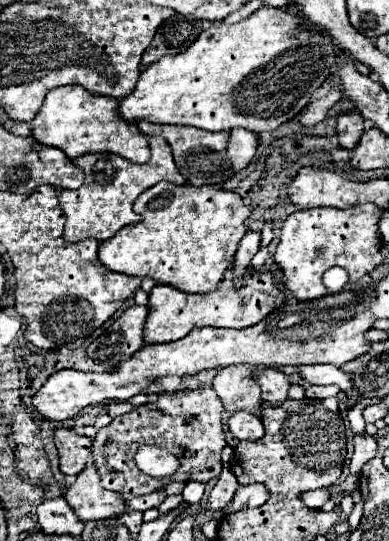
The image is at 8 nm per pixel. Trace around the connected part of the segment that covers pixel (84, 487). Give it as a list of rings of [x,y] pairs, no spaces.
[[[88,463],[76,475],[76,481],[66,489],[64,499],[74,509],[78,519],[84,523],[94,519],[118,517],[126,511],[126,501],[122,499],[122,495],[114,491],[106,491],[100,485],[94,463]]]

